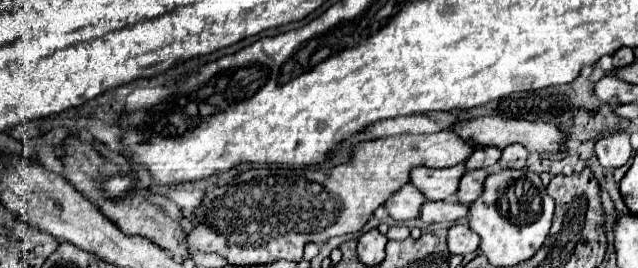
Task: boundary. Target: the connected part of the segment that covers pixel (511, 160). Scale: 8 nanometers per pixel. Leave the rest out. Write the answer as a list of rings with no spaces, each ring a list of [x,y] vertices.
[[[522,144],[506,146],[502,150],[502,156],[500,156],[498,164],[500,164],[500,168],[524,168],[526,166],[526,156],[528,156],[528,150]]]

